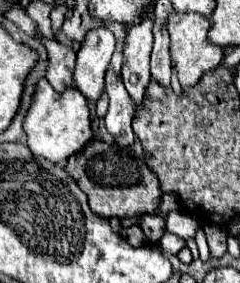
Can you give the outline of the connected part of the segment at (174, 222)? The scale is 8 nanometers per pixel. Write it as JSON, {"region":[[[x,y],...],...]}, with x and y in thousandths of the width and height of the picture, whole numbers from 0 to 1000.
{"region":[[[729,739],[696,760],[696,816],[763,845],[813,837],[813,809],[821,809],[813,795],[821,795],[821,774],[796,753],[771,753],[754,739]]]}

